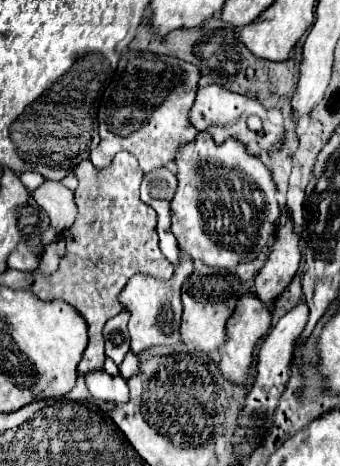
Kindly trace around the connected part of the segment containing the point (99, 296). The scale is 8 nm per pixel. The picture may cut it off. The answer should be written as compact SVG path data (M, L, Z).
M120 152L114 156L106 170L96 170L90 160L80 162L74 170L80 180L76 188L78 220L70 228L66 240L66 254L60 260L58 270L52 276L44 276L34 270L32 292L42 300L64 300L74 306L88 322L88 348L78 364L78 376L103 369L106 358L102 336L104 324L116 314L124 312L120 306L120 290L128 284L128 278L136 274L150 274L160 280L168 280L174 274L174 266L164 258L158 246L156 234L156 212L152 206L140 202L140 182L142 170L136 156Z

